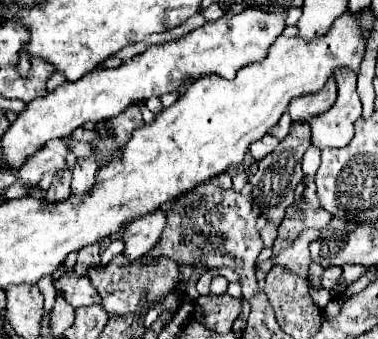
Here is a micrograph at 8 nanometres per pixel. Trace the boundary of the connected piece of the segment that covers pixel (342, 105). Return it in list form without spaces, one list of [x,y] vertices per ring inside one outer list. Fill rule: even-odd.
[[[339,71],[335,81],[339,87],[335,105],[309,121],[311,145],[317,149],[345,147],[351,141],[353,123],[361,117],[361,101],[355,89],[357,75],[351,75],[351,71]]]

